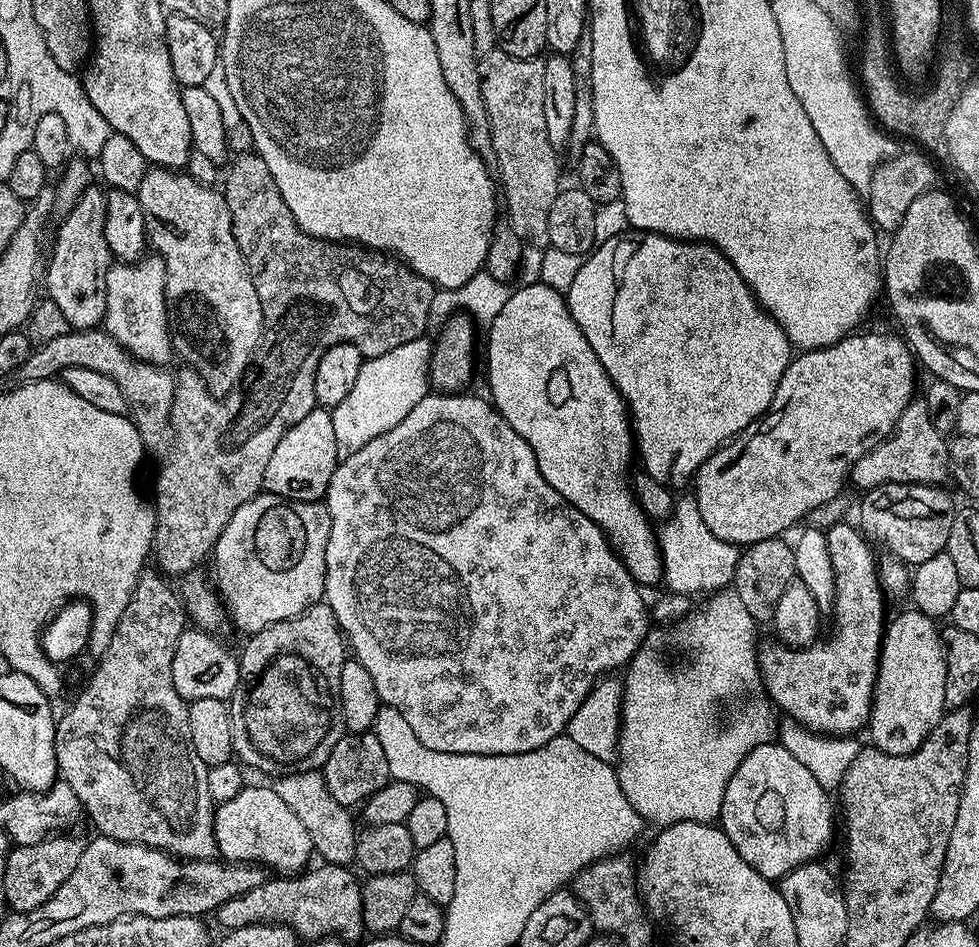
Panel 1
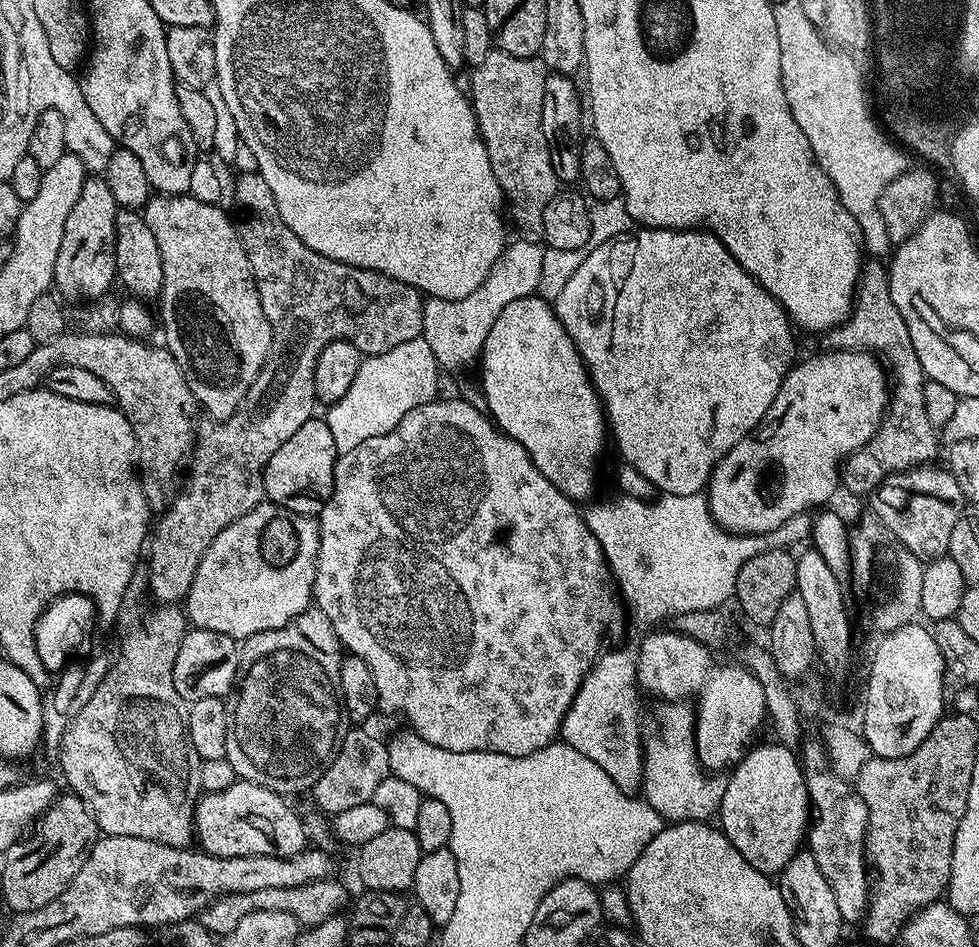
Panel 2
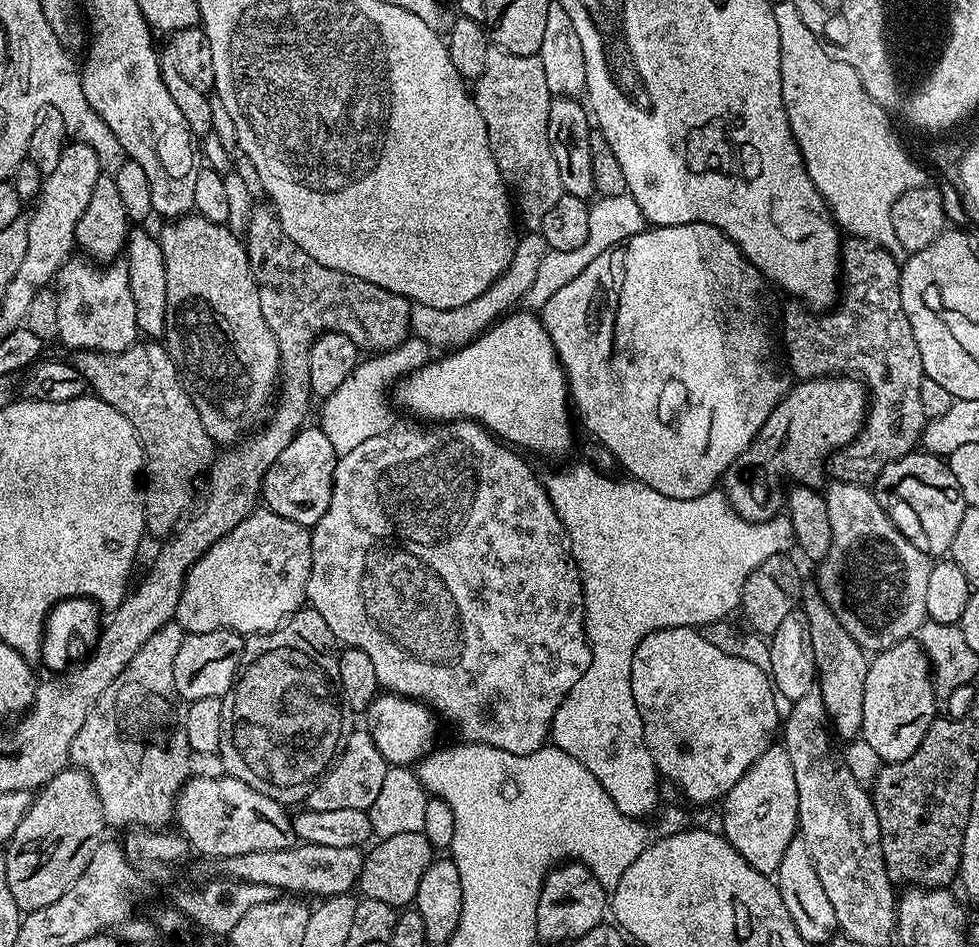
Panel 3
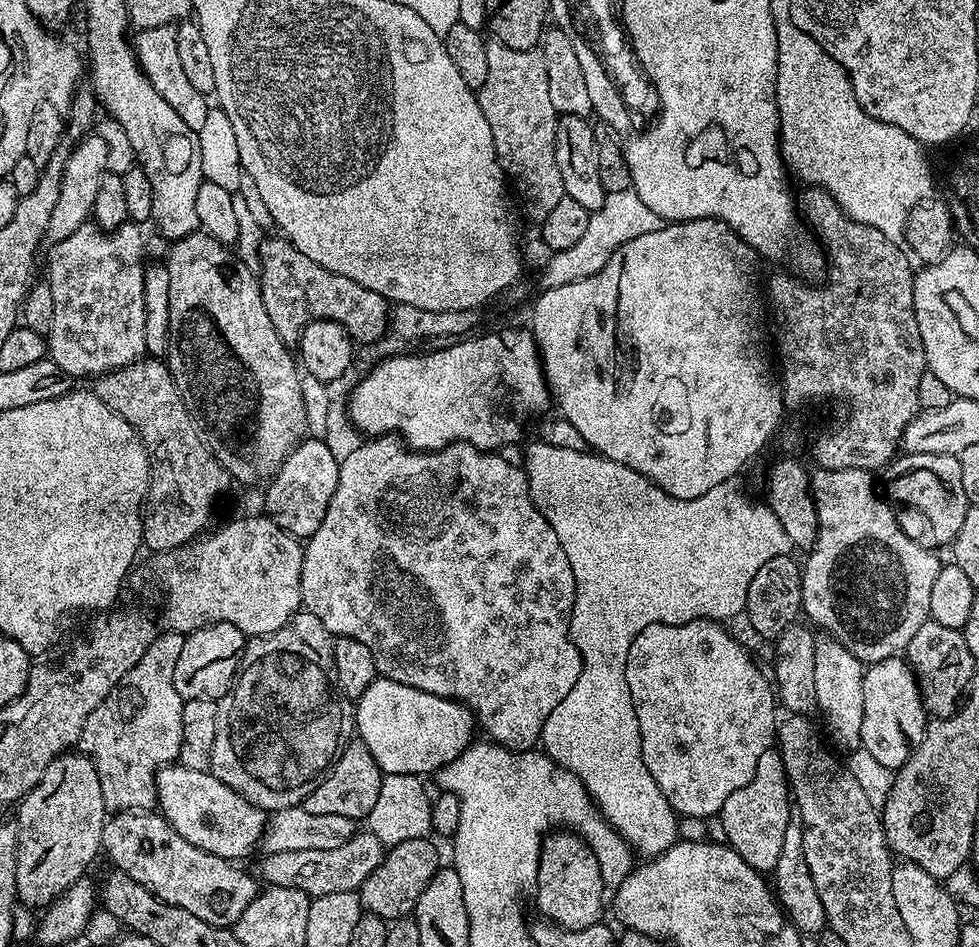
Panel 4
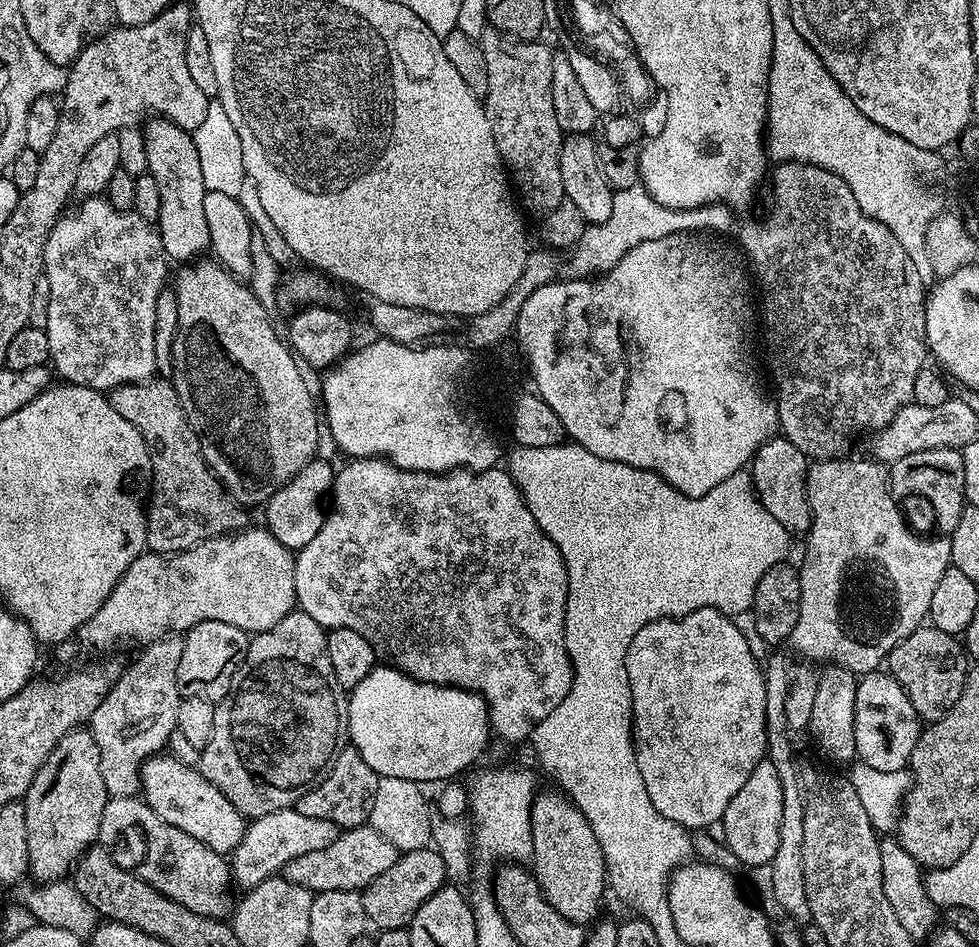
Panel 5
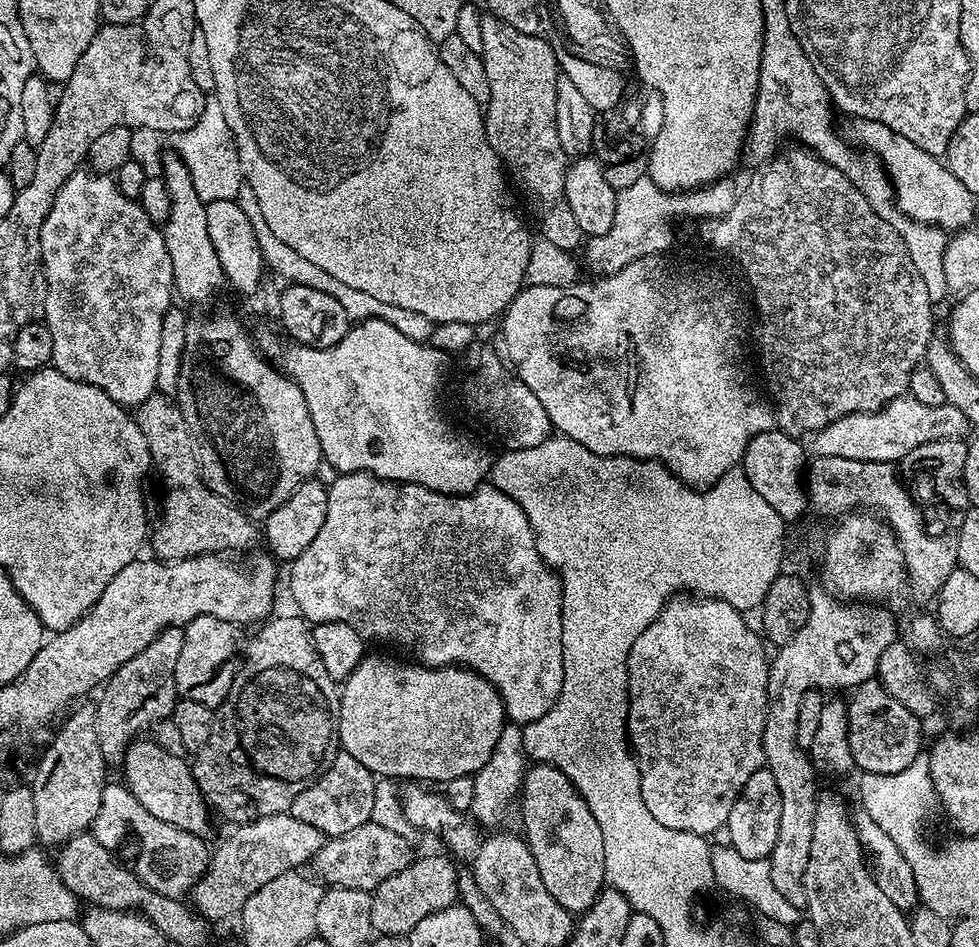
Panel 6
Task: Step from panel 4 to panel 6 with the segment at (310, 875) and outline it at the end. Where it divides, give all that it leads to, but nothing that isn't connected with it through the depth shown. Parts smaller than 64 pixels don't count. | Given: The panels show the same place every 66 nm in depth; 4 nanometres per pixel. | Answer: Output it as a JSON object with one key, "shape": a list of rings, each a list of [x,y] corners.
{"shape":[[[369,822],[358,826],[358,830],[350,830],[350,834],[345,836],[325,839],[322,850],[318,850],[316,857],[310,861],[310,868],[313,868],[311,871],[325,885],[346,890],[362,890],[371,894],[379,884],[386,882],[386,878],[394,878],[398,870],[406,870],[406,866],[412,864],[412,845],[413,841],[402,834]]]}

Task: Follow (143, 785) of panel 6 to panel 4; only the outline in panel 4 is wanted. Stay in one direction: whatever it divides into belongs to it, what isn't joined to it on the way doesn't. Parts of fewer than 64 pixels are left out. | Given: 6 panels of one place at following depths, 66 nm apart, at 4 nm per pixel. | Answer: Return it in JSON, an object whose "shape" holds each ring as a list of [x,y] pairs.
{"shape":[[[179,762],[165,766],[157,773],[156,795],[159,811],[168,825],[178,830],[186,842],[218,858],[239,861],[239,856],[254,851],[263,841],[266,827],[264,809],[251,804],[211,771],[186,770]]]}

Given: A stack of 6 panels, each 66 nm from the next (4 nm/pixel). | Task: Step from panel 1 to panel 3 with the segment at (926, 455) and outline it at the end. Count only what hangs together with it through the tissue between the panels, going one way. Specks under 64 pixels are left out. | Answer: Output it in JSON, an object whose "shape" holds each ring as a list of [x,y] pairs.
{"shape":[[[848,238],[842,244],[842,291],[838,296],[838,303],[831,310],[816,311],[809,310],[803,303],[792,302],[792,305],[782,312],[782,352],[786,357],[786,364],[792,367],[792,372],[800,380],[811,380],[814,376],[835,376],[843,374],[846,376],[859,377],[866,385],[870,399],[868,402],[868,414],[864,421],[864,427],[859,434],[848,443],[845,448],[838,448],[830,457],[830,476],[833,481],[841,480],[851,484],[871,485],[880,477],[880,472],[889,460],[897,460],[906,455],[907,452],[917,451],[924,434],[926,417],[922,410],[922,397],[918,390],[922,390],[922,382],[925,380],[924,367],[922,366],[922,354],[918,354],[918,342],[914,342],[914,330],[910,330],[910,318],[906,318],[906,310],[902,310],[902,298],[900,297],[900,269],[901,261],[890,255],[882,246],[878,246],[869,240],[857,240]]]}

